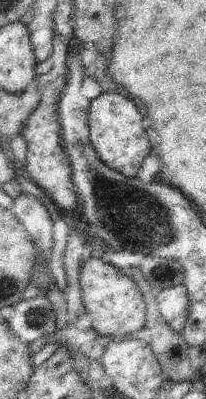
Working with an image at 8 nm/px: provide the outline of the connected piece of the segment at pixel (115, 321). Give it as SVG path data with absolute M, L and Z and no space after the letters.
M93 257L81 267L81 285L83 304L92 316L93 327L101 336L122 339L145 329L149 316L149 303L140 288L138 280L127 275L125 269L105 261L101 257Z

